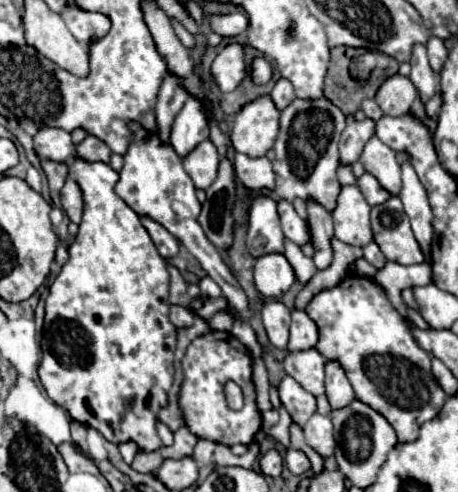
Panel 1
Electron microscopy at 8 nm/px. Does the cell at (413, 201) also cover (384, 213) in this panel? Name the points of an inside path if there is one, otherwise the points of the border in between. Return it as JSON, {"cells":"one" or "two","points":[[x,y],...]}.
{"cells":"two","points":[[398,195],[401,202],[403,202],[405,214],[410,218],[413,234],[425,253],[426,261]]}

